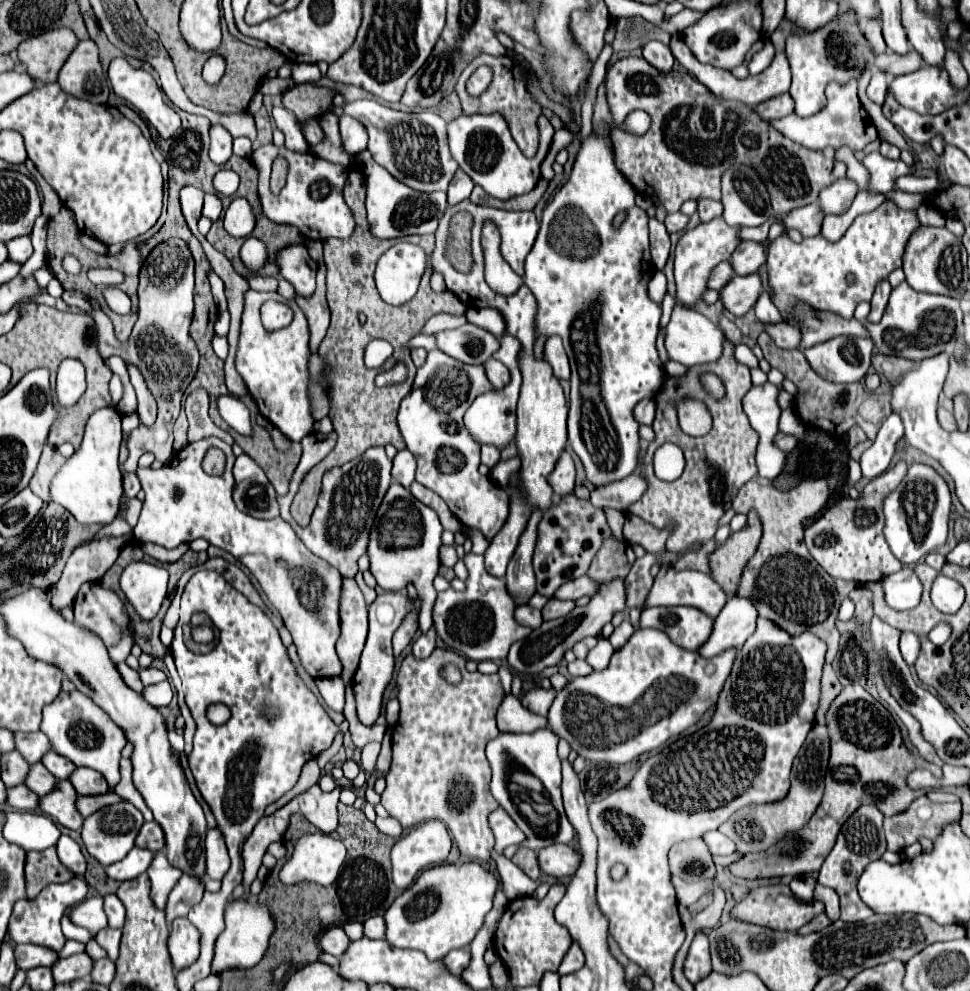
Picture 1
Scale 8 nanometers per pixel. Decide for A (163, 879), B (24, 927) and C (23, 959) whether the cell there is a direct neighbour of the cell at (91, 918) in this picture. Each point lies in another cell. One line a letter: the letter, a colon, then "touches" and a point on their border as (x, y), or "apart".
A: apart
B: touches (78, 904)
C: apart

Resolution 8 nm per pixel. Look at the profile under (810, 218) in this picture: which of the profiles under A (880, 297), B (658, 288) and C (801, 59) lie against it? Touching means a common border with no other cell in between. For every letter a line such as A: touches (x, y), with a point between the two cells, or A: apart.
A: apart
B: apart
C: apart

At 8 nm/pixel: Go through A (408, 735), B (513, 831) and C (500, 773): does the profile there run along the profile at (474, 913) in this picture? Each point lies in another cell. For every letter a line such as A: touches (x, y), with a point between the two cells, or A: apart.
A: touches (476, 860)
B: apart
C: apart

